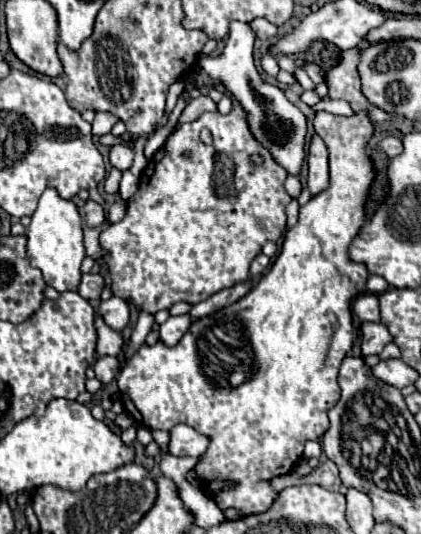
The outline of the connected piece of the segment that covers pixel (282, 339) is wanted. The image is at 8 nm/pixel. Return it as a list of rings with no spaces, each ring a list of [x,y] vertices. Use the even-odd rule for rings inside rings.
[[[335,46],[327,48],[329,52],[323,54],[323,60],[329,60],[333,54],[339,56],[339,64],[329,68],[327,74],[329,96],[347,100],[357,112],[351,118],[317,112],[313,120],[315,132],[323,138],[329,150],[329,188],[313,196],[299,210],[299,222],[287,230],[279,258],[249,294],[239,302],[193,322],[181,342],[173,348],[167,348],[161,342],[155,346],[141,346],[141,350],[125,362],[117,378],[123,408],[135,422],[155,430],[167,430],[167,422],[183,422],[209,438],[211,444],[193,470],[201,480],[201,488],[213,496],[221,510],[235,508],[241,516],[269,510],[277,498],[271,480],[289,474],[301,460],[305,442],[319,440],[329,428],[327,410],[341,398],[337,384],[339,366],[355,344],[351,300],[365,290],[369,276],[365,266],[347,258],[347,246],[365,220],[365,198],[373,182],[373,164],[367,154],[367,142],[373,136],[373,122],[365,114],[371,104],[361,94],[357,72],[361,58],[359,50],[341,52],[335,50]],[[237,374],[245,374],[241,384],[235,384],[233,380]]]

